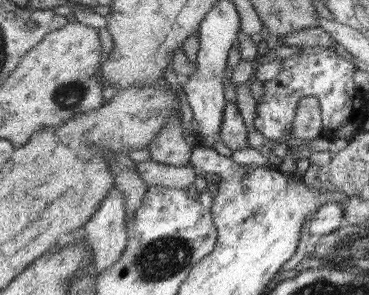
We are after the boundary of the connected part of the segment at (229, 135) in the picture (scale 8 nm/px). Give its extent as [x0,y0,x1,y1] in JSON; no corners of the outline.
[219,101,249,154]

